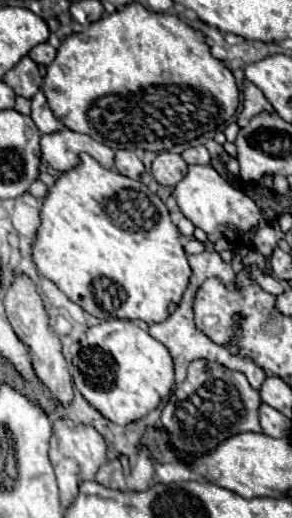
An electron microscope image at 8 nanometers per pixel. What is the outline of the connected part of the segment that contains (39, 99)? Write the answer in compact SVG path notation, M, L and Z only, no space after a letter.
M38 91L34 97L32 97L32 121L36 123L36 127L40 129L42 135L52 135L52 133L58 133L62 129L66 129L52 113L46 97L42 91Z

